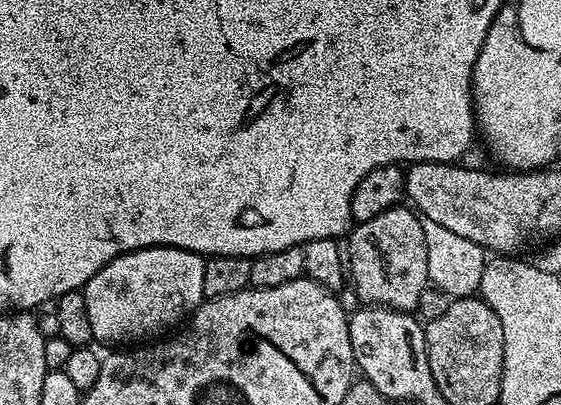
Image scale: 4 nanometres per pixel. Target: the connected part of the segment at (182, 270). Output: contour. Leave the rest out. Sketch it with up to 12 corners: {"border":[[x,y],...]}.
{"border":[[140,248],[84,286],[96,343],[133,346],[205,300],[206,257]]}

